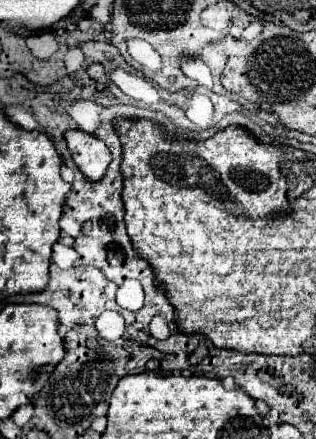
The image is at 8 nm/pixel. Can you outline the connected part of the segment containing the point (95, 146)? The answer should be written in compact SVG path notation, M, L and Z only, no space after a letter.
M80 129L66 131L64 139L68 143L68 151L70 151L76 167L90 181L102 179L102 175L106 173L106 169L108 169L108 165L112 161L106 143L102 143L102 139L98 139L96 135L84 133Z

